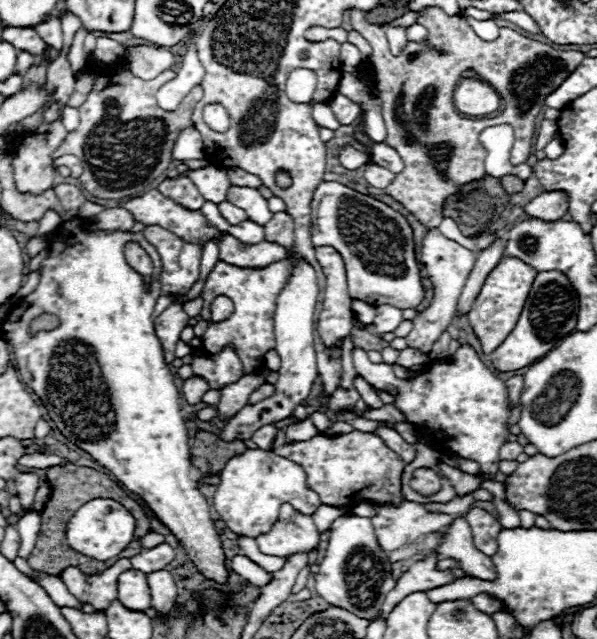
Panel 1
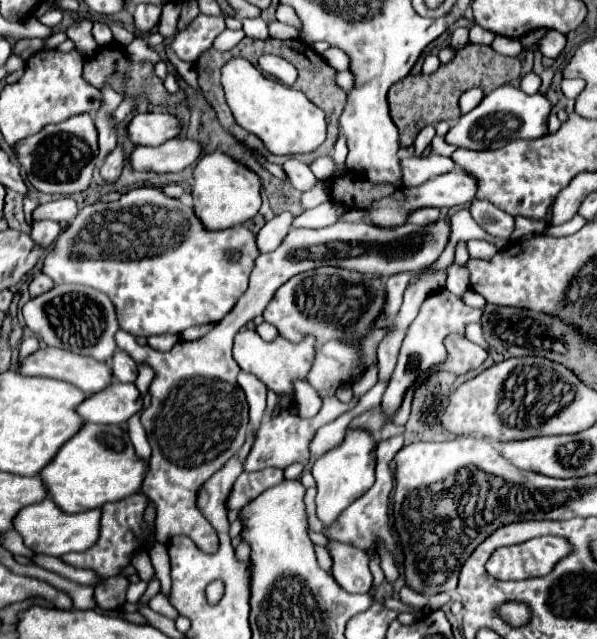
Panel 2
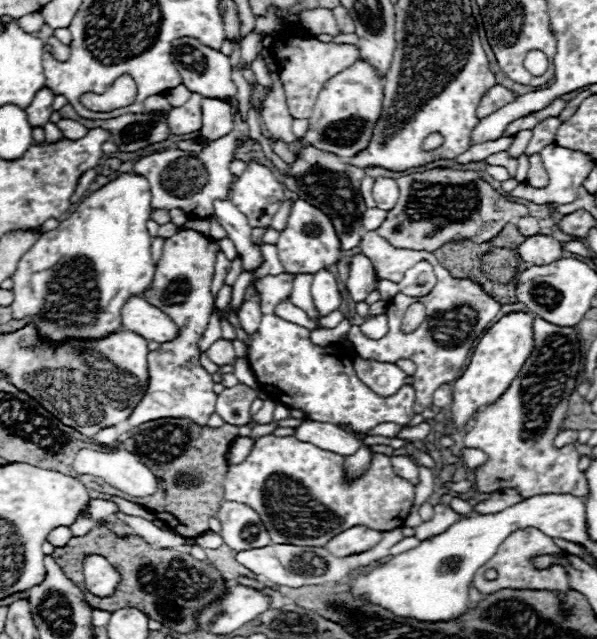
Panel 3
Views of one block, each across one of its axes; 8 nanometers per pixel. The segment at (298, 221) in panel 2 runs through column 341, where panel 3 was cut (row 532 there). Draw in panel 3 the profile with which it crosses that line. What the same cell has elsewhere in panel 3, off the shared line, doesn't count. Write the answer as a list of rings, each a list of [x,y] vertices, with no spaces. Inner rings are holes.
[[[206,530],[204,534],[200,534],[196,538],[196,542],[200,542],[202,548],[218,548],[218,546],[222,546],[222,536],[212,530]]]

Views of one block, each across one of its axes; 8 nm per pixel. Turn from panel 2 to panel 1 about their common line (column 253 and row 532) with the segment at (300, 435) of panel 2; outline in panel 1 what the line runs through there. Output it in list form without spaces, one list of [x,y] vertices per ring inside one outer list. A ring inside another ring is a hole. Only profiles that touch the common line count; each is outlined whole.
[[[458,516],[446,530],[444,542],[438,546],[438,552],[440,558],[458,560],[458,566],[466,576],[484,578],[484,580],[496,578],[496,568],[490,556],[480,554],[480,550],[476,550],[470,526],[462,516]]]

